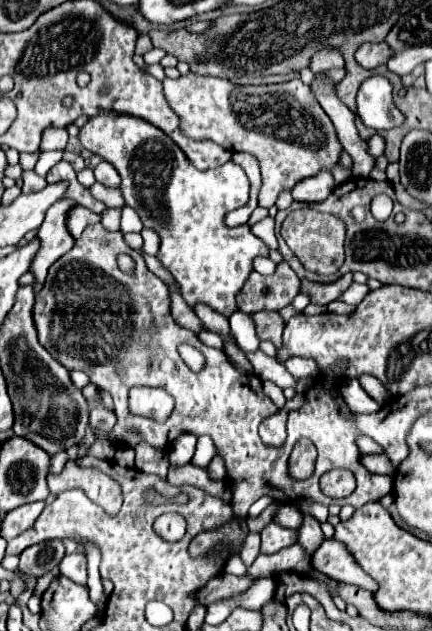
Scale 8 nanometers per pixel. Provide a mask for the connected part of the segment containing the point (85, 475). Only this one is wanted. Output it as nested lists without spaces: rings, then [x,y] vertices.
[[[67,461],[65,465],[67,469],[63,467],[61,473],[47,476],[50,493],[57,496],[67,489],[81,489],[93,503],[103,507],[109,515],[119,513],[123,503],[121,487],[109,475],[101,473],[99,469],[81,469],[75,465],[75,461]]]

